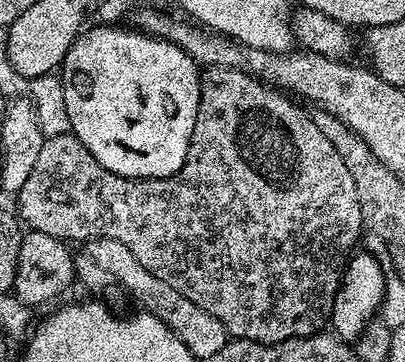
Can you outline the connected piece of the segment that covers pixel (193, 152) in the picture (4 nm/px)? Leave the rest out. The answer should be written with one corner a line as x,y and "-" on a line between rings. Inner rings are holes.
206,68
201,77
196,126
192,130
184,166
180,166
176,174
155,180
134,180
131,176
121,176
100,166
100,162
96,162
94,155
74,135
47,136
40,146
40,158
36,166
32,166
32,174
28,174
24,186
20,186
16,194
19,212
17,215
27,229
52,234
63,242
71,242
70,240
89,242
99,240
101,236
116,238
116,242
124,242
124,246
132,250
136,262
140,262
140,266
144,266
148,274
156,274
160,282
168,282
168,286
184,294
188,302
220,318
220,322
231,337
255,340
261,344
279,344
294,336
314,336
327,327
338,286
342,282
342,269
346,267
347,260
355,251
354,243
357,240
359,243
364,232
362,207
356,194
356,186
352,182
352,174
348,174
348,166
344,166
344,161
340,154
336,154
332,142
328,142
328,138
320,134
313,115
309,111
306,113
300,108
294,108
295,101
289,95
259,80
257,76
243,72
241,68

